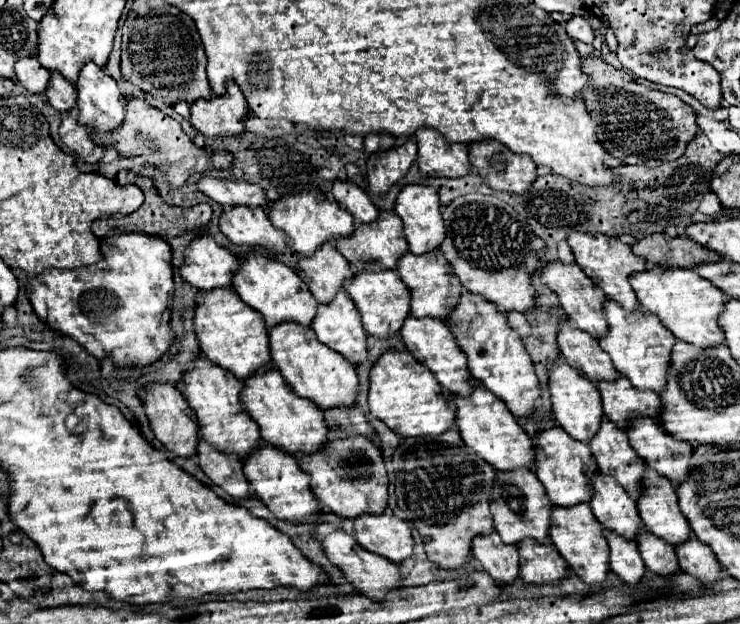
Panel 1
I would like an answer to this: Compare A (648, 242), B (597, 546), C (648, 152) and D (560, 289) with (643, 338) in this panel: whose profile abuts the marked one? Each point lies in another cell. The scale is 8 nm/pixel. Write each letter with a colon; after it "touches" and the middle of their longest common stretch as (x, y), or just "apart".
A: apart
B: apart
C: apart
D: touches (605, 320)

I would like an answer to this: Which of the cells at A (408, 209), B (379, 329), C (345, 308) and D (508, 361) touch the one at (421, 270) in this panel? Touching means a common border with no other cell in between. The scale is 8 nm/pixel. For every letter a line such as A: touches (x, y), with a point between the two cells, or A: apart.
A: touches (423, 253)
B: touches (406, 287)
C: apart
D: touches (454, 306)

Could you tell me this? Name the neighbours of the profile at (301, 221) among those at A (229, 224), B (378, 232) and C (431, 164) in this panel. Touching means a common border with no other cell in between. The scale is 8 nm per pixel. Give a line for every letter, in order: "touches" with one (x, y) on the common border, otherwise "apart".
A: touches (276, 226)
B: touches (346, 234)
C: apart

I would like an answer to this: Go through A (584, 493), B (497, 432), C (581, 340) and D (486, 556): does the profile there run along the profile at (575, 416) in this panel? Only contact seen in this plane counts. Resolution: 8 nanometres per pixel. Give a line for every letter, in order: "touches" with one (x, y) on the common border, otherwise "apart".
A: touches (569, 434)
B: apart
C: touches (579, 371)
D: apart

